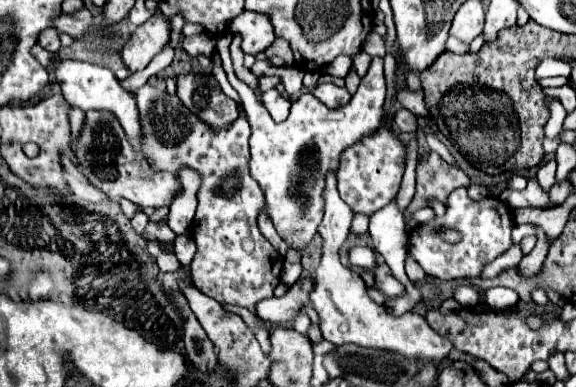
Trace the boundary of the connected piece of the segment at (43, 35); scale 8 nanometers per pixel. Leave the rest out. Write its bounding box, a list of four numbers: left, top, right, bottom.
[38,28,60,52]

